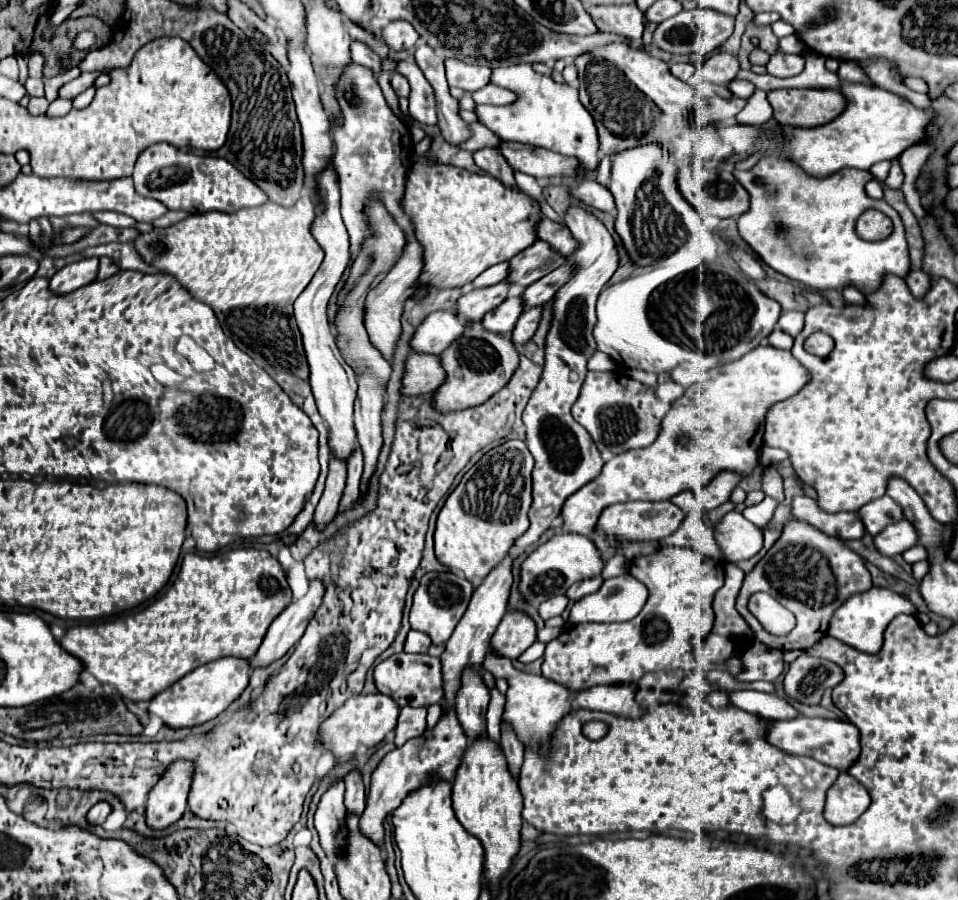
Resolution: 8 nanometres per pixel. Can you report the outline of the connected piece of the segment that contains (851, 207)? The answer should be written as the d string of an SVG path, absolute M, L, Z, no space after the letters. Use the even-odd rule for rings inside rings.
M762 158L750 170L744 172L734 170L734 176L750 194L750 210L738 218L738 232L752 246L752 250L776 272L818 292L824 290L842 292L846 286L854 286L866 296L874 294L880 288L884 276L888 274L896 274L900 278L908 276L910 252L908 252L902 220L886 200L874 200L864 192L864 184L872 180L870 172L846 168L826 178L812 178L804 170L800 170L792 160ZM868 208L876 208L892 220L892 224L896 226L896 242L864 242L856 236L854 224L858 216Z

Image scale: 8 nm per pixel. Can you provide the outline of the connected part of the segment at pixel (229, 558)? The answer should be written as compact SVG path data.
M238 548L210 557L186 554L174 584L154 598L150 606L144 606L142 610L138 608L134 614L126 612L116 618L74 626L60 640L60 646L80 658L86 670L102 684L112 684L120 694L134 702L142 702L154 698L158 692L166 690L184 674L206 662L222 656L252 658L258 652L268 626L284 610L284 606L290 604L290 600L292 592L284 568L266 550Z

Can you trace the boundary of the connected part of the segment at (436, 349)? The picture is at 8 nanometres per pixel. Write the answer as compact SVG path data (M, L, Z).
M438 310L424 318L424 322L416 328L410 338L410 348L418 354L442 354L448 344L466 330L464 320L456 316L456 312Z

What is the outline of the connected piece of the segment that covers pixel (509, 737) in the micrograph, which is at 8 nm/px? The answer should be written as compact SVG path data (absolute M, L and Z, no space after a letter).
M500 724L500 732L502 732L502 748L508 760L508 766L512 770L514 776L518 776L520 766L522 766L522 756L524 756L524 746L520 744L520 740L516 740L516 732L512 730L510 724Z

